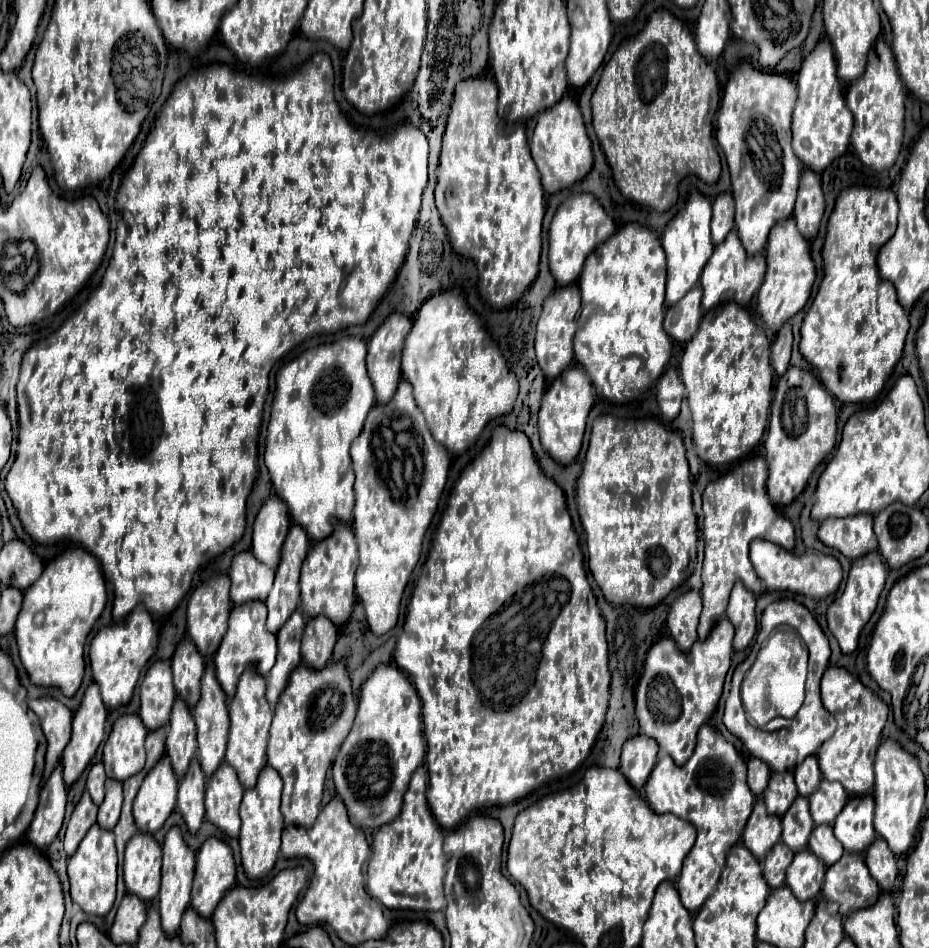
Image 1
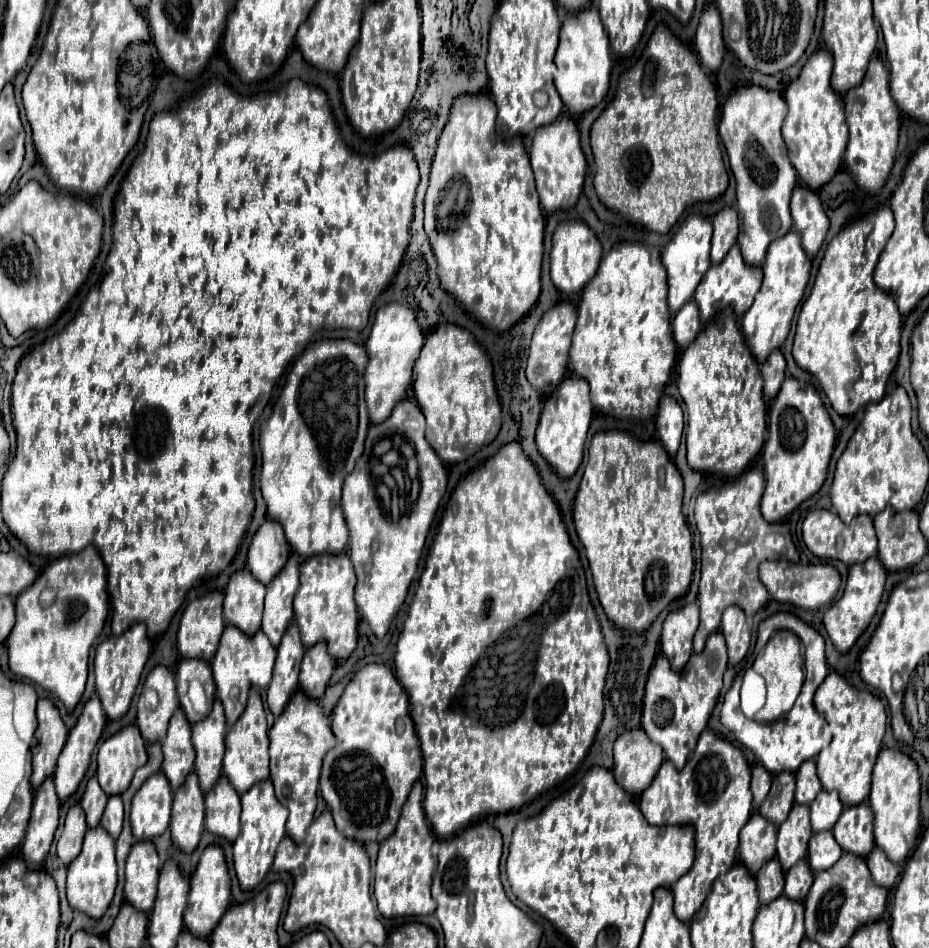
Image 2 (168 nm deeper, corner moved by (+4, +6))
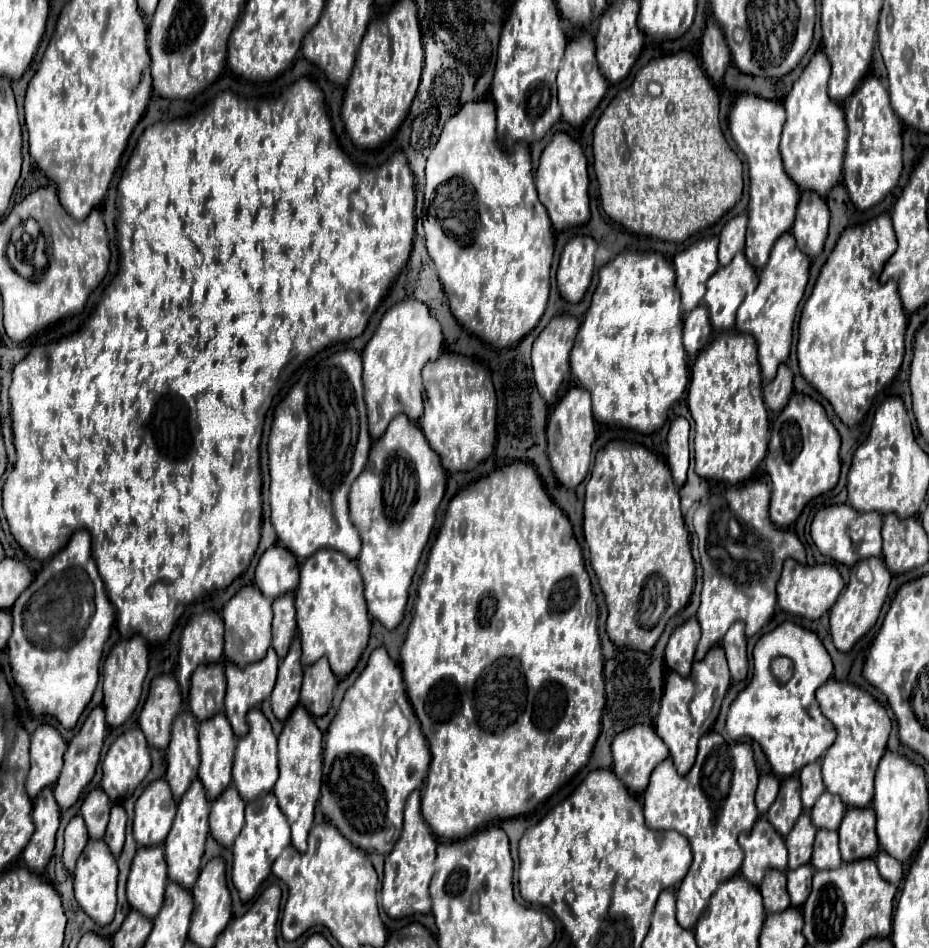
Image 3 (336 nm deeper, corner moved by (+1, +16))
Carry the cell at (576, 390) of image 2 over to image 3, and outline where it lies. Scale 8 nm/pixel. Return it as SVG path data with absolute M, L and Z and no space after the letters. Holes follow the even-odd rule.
M571 388L551 410L547 424L547 454L551 470L563 488L577 488L589 472L591 446L595 442L595 420L592 413L592 397L583 388Z

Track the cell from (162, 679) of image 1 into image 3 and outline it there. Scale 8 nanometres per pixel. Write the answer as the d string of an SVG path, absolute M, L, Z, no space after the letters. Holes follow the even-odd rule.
M173 674L157 676L151 682L147 702L139 716L139 728L151 748L165 750L171 740L171 724L183 710L183 698Z

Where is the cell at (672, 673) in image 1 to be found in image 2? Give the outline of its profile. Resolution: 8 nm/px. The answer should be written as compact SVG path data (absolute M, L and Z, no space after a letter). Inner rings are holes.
M714 632L706 640L706 648L700 654L692 654L688 664L676 672L670 668L670 662L664 654L656 658L652 674L648 674L646 692L644 692L644 714L642 730L656 742L666 758L678 768L684 768L686 756L694 750L700 732L706 728L716 698L722 688L722 676L728 666L728 652L724 646L724 634Z

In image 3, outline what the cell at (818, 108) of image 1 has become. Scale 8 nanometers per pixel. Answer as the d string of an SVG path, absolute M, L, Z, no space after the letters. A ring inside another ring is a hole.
M819 50L785 98L783 106L787 112L787 122L783 126L781 136L781 158L785 172L791 176L791 180L795 180L799 190L819 192L819 196L823 198L841 180L843 152L847 146L847 126L843 108L831 102L827 96L829 76L829 58L823 50Z

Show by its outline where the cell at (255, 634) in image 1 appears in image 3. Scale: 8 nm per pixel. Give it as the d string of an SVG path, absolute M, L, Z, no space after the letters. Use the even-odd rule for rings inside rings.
M269 648L267 656L261 662L255 662L255 664L251 664L247 668L237 668L235 664L225 664L225 676L227 676L225 716L229 718L237 738L243 738L247 734L247 712L251 708L261 706L261 702L271 696L271 690L273 690L275 678L277 678L277 664L279 664L279 658L277 658L273 648Z

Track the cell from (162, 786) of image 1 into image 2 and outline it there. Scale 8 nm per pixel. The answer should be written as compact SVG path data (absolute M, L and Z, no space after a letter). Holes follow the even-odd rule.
M162 772L152 774L132 798L130 824L136 840L152 840L170 824L172 788Z

